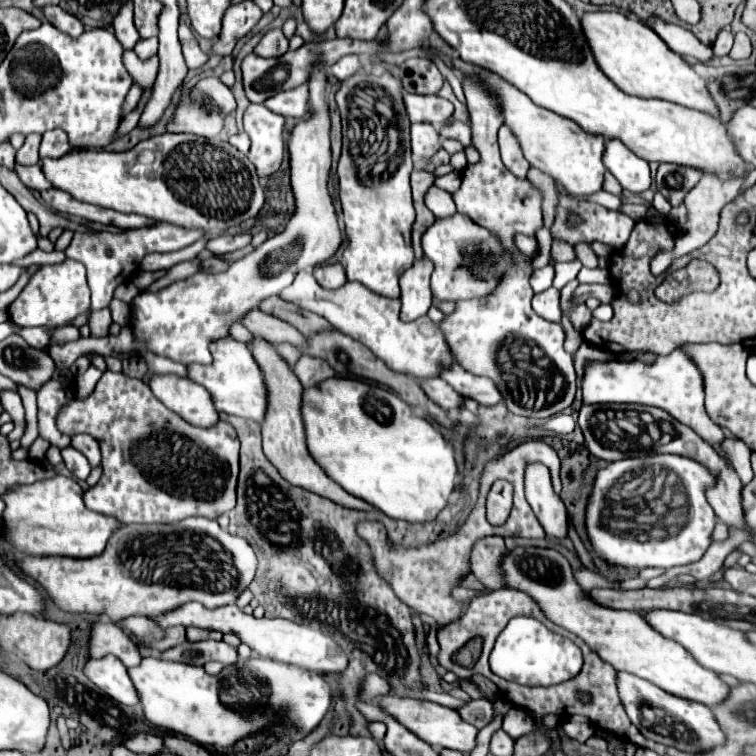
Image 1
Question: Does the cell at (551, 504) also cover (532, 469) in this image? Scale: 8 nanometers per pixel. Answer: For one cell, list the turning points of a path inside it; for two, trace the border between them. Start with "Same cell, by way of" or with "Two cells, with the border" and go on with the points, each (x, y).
Same cell, by way of (544, 487)

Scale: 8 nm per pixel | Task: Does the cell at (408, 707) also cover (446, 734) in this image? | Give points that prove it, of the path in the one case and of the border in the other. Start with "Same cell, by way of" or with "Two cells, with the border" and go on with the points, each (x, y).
Same cell, by way of (430, 717)

